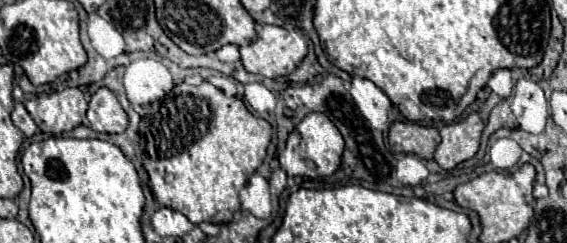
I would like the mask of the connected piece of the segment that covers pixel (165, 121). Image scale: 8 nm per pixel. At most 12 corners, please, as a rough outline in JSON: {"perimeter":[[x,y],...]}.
{"perimeter":[[204,80],[140,122],[158,204],[224,224],[272,126]]}

